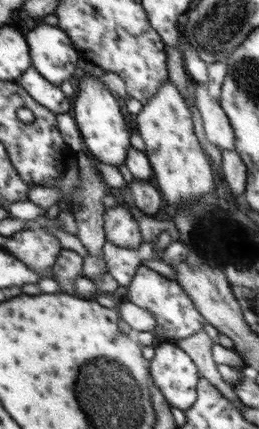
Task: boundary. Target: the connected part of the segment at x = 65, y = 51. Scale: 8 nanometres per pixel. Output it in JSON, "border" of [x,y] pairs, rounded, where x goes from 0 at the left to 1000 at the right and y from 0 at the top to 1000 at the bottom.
{"border":[[[158,44],[124,54],[100,77],[120,112],[124,156],[205,198],[232,203],[243,189],[274,184],[309,128],[236,65]]]}

